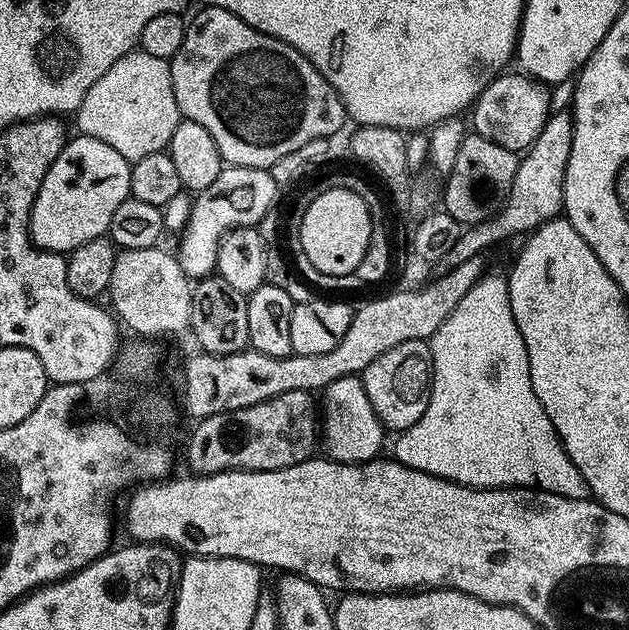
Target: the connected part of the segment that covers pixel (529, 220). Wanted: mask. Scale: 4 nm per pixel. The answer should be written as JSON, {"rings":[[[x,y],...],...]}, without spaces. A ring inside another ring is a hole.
{"rings":[[[550,112],[547,123],[543,127],[543,131],[539,131],[539,135],[535,139],[535,143],[530,145],[527,152],[518,160],[517,170],[515,171],[515,183],[511,183],[511,191],[509,197],[505,201],[505,206],[497,212],[489,221],[484,221],[478,225],[468,226],[459,235],[459,243],[455,243],[455,247],[451,247],[451,251],[445,256],[443,265],[445,269],[455,267],[459,263],[467,263],[467,259],[472,257],[480,257],[492,245],[499,241],[505,241],[508,237],[513,237],[516,233],[520,235],[528,235],[533,230],[539,228],[544,221],[554,220],[562,212],[565,204],[565,176],[567,175],[567,159],[571,159],[571,139],[573,138],[573,118],[568,112],[557,113]]]}

